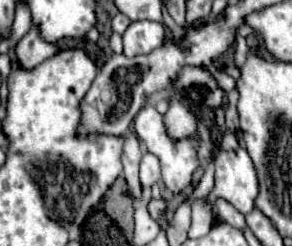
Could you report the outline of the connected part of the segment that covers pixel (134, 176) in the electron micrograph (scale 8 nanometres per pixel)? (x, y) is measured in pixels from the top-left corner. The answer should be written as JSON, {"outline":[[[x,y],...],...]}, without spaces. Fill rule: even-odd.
{"outline":[[[133,132],[125,134],[125,146],[123,146],[123,176],[129,184],[129,192],[131,196],[137,200],[141,196],[141,184],[139,184],[139,162],[143,156],[143,148],[137,140],[137,136]]]}

